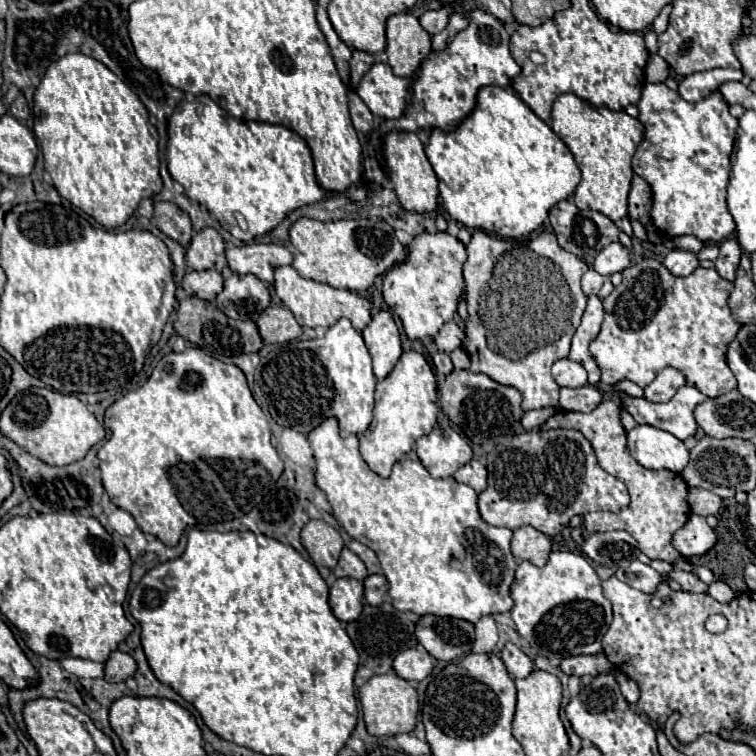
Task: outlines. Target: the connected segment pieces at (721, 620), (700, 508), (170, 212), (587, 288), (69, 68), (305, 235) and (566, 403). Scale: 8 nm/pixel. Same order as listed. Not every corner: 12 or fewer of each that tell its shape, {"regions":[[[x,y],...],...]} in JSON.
{"regions":[[[715,614],[706,620],[705,628],[711,633],[727,629],[727,619]],[[689,488],[691,514],[717,514],[721,498],[709,490]],[[155,202],[151,222],[187,246],[193,236],[189,214],[173,202]],[[591,268],[581,278],[587,296],[601,290],[605,276]],[[81,52],[33,133],[57,192],[111,230],[161,192],[147,108]],[[381,220],[289,228],[295,270],[333,288],[367,290],[405,260]],[[595,386],[561,388],[559,406],[591,412],[601,402]]]}

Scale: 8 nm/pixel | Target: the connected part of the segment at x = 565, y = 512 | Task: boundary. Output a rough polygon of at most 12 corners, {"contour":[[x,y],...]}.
{"contour":[[579,430],[487,454],[479,514],[555,536],[629,506]]}

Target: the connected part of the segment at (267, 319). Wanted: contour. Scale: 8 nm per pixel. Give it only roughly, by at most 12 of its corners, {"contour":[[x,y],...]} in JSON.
{"contour":[[271,304],[257,318],[263,342],[283,344],[301,336],[285,306]]}

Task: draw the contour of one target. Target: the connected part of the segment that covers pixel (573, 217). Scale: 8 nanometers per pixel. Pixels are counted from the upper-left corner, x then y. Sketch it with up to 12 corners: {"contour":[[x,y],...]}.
{"contour":[[557,202],[549,220],[563,250],[589,260],[617,242],[601,212]]}

